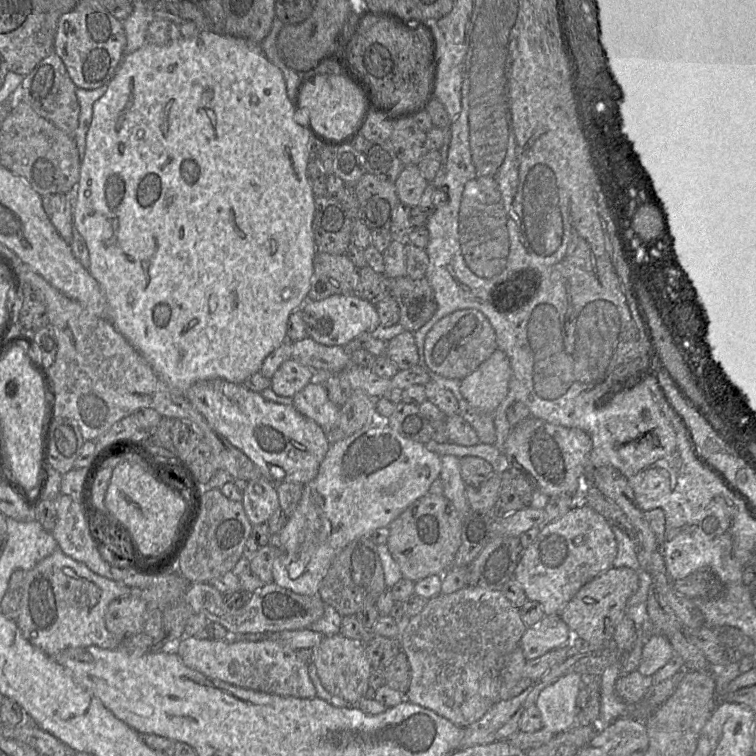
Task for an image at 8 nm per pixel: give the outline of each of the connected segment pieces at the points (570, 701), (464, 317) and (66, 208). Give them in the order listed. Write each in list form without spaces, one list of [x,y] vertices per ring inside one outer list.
[[[569,673],[540,692],[535,705],[541,714],[542,729],[556,735],[577,724],[576,698],[582,686],[586,686],[582,676]]]
[[[467,308],[446,315],[431,328],[425,338],[424,357],[426,365],[436,374],[462,380],[496,349],[496,334],[487,317],[477,309]]]
[[[66,194],[42,196],[42,205],[59,235],[70,245],[74,229],[73,207]]]

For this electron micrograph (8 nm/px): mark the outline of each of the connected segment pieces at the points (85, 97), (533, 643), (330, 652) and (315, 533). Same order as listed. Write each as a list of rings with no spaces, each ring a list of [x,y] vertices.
[[[108,83],[93,90],[86,90],[83,88],[76,87],[76,97],[79,102],[80,112],[78,119],[78,127],[74,134],[74,140],[78,149],[80,164],[82,159],[84,158],[86,147],[86,134],[92,121],[93,104],[102,95],[104,95],[107,89]]]
[[[559,615],[544,616],[538,625],[527,627],[519,646],[525,659],[533,660],[566,645],[571,636],[571,630]]]
[[[342,634],[324,637],[315,647],[313,664],[323,687],[332,695],[338,696],[353,706],[366,696],[372,665],[365,652],[364,644]]]
[[[388,424],[371,425],[369,428],[363,428],[347,438],[331,444],[325,458],[319,466],[316,477],[303,485],[302,496],[296,509],[288,517],[282,530],[275,536],[275,544],[278,548],[278,552],[274,559],[272,568],[273,583],[296,594],[305,596],[318,595],[320,584],[325,577],[334,557],[340,552],[340,550],[357,538],[370,536],[370,534],[378,528],[389,527],[390,523],[397,518],[410,504],[429,492],[432,482],[440,477],[441,467],[441,457],[437,453],[428,450],[423,443],[401,436]]]

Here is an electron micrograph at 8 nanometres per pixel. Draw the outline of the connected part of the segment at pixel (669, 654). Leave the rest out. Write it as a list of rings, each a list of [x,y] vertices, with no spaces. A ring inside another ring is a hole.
[[[655,633],[643,647],[637,671],[645,676],[653,676],[675,655],[675,650],[668,638],[662,633]]]

